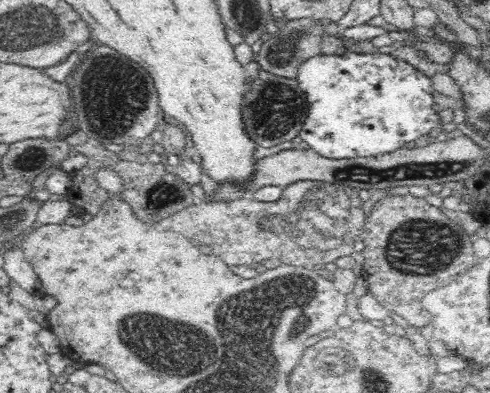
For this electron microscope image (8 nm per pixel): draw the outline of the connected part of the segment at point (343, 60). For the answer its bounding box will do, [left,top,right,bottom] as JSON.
[295,53,442,160]

